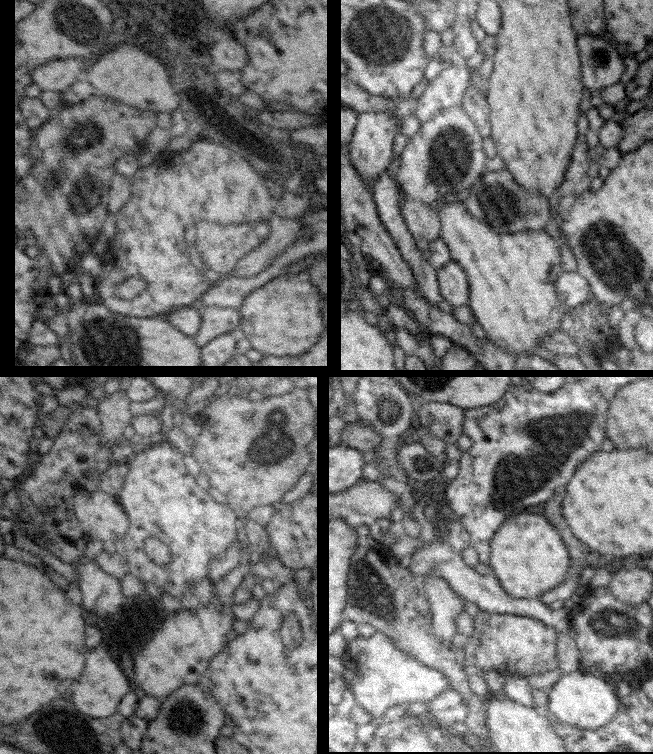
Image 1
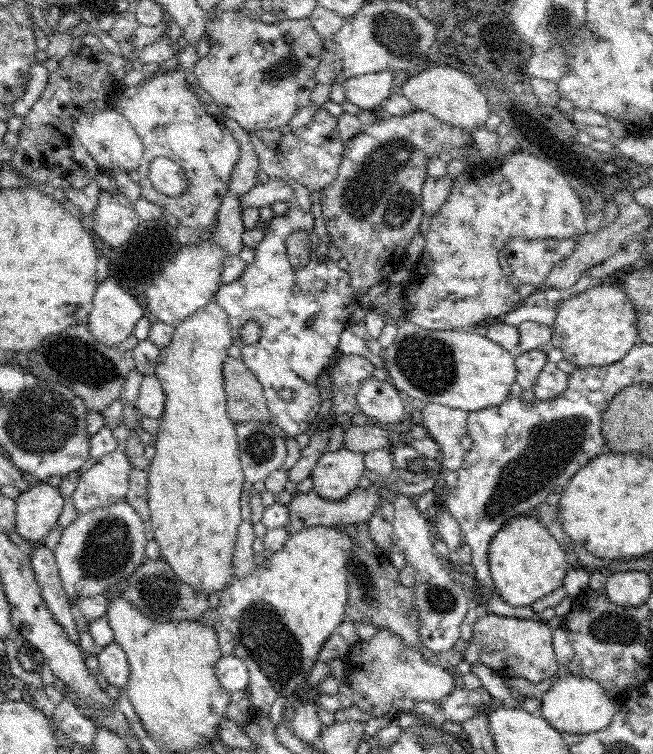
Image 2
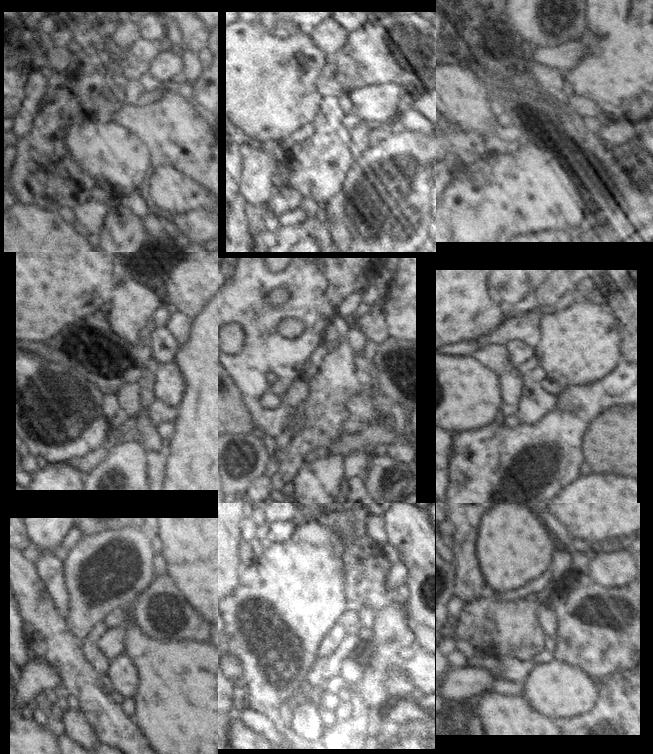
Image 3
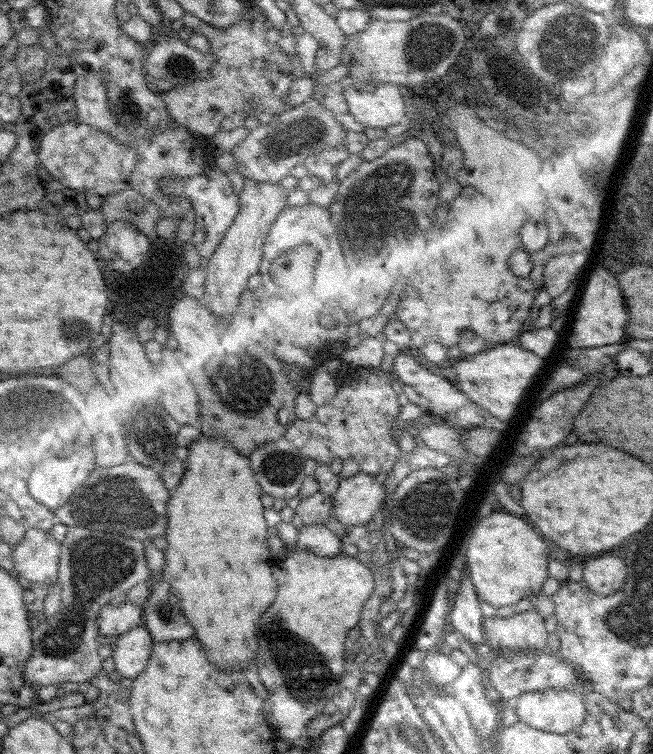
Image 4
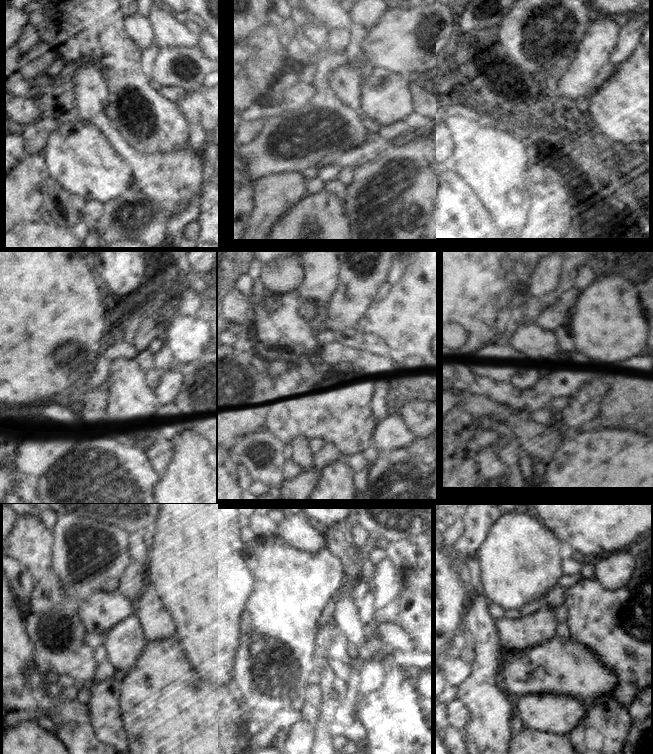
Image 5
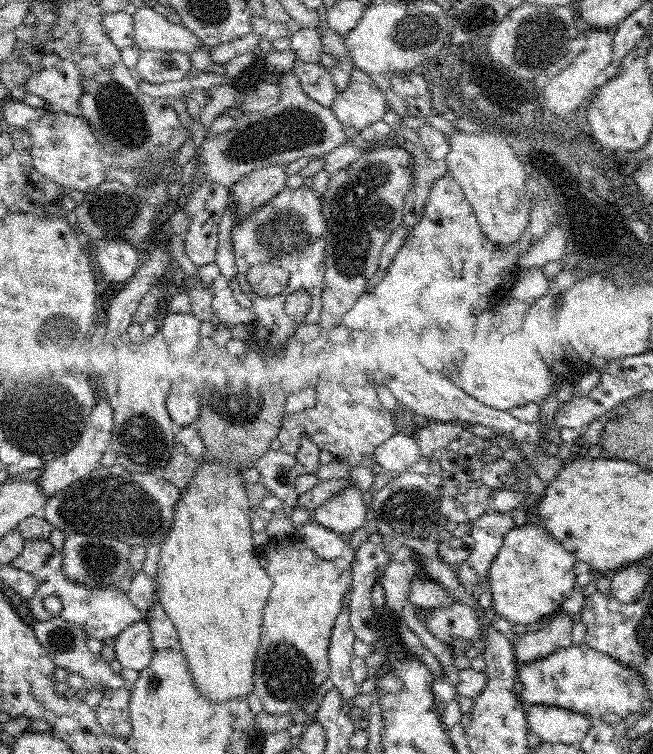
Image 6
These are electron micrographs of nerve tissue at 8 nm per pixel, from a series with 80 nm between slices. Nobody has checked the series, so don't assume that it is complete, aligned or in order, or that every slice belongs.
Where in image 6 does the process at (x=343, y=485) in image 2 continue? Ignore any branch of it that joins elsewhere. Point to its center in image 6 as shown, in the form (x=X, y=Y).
(x=345, y=513)

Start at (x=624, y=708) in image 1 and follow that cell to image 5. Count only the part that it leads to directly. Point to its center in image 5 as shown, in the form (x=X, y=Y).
(x=600, y=740)

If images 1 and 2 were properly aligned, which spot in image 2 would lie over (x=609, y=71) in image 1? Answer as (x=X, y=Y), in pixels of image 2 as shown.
(x=269, y=455)

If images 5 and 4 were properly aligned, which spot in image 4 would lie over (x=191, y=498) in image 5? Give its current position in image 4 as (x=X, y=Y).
(x=212, y=512)

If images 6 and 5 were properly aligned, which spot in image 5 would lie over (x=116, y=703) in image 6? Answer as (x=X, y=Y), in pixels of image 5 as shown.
(x=109, y=699)

